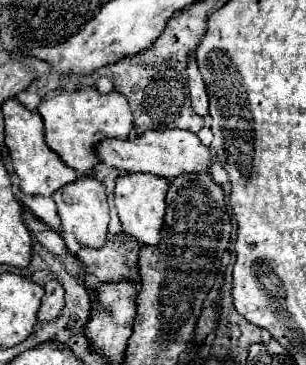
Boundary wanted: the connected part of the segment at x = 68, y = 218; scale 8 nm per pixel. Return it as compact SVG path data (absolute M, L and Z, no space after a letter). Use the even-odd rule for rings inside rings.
M84 176L80 180L76 180L74 184L66 184L52 198L58 206L60 228L64 234L72 234L80 246L88 246L88 248L104 246L104 242L108 238L108 220L110 218L108 218L108 202L106 202L104 186L96 178Z

